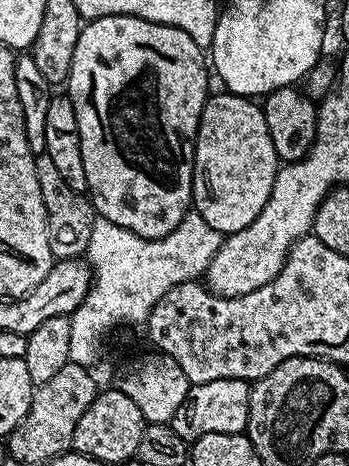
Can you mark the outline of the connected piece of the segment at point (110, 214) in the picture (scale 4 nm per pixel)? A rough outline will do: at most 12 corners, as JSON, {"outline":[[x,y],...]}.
{"outline":[[86,21],[65,85],[91,205],[141,238],[192,211],[204,49]]}

